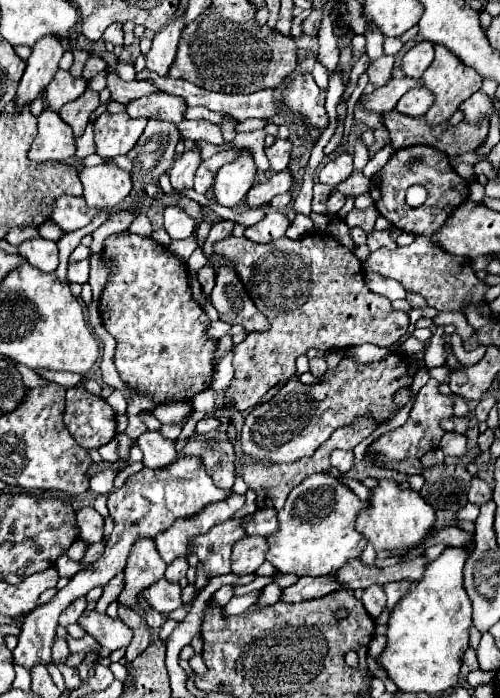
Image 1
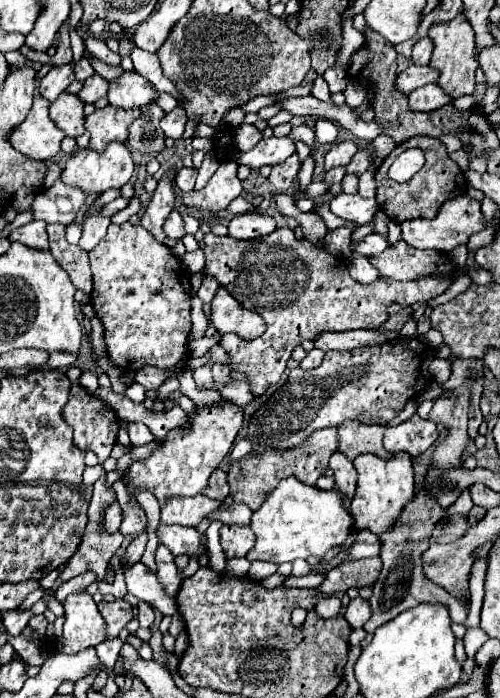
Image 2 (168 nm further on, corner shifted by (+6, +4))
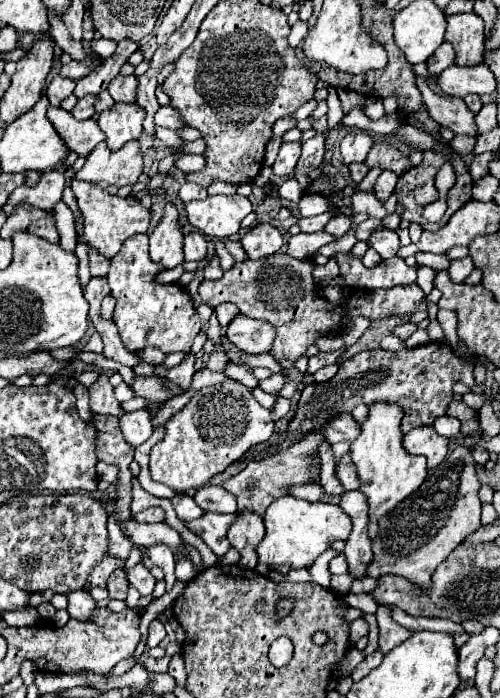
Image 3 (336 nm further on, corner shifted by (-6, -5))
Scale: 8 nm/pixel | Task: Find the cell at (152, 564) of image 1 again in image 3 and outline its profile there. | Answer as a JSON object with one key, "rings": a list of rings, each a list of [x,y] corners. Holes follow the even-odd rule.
{"rings":[[[148,508],[148,510],[142,510],[138,514],[134,514],[136,522],[164,522],[164,510],[162,508]]]}

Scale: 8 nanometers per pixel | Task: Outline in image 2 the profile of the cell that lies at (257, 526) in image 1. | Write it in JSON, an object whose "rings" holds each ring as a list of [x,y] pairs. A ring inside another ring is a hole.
{"rings":[[[232,503],[230,507],[222,507],[216,513],[208,515],[210,519],[220,519],[226,525],[244,525],[248,527],[252,521],[252,509],[248,509],[248,505],[244,503]]]}

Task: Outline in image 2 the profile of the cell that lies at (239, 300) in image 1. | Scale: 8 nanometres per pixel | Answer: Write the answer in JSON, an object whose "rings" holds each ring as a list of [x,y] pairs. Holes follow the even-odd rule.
{"rings":[[[222,285],[216,291],[216,297],[212,299],[210,305],[212,305],[210,321],[222,335],[236,333],[242,339],[250,341],[266,331],[264,319],[258,313],[244,309]]]}

